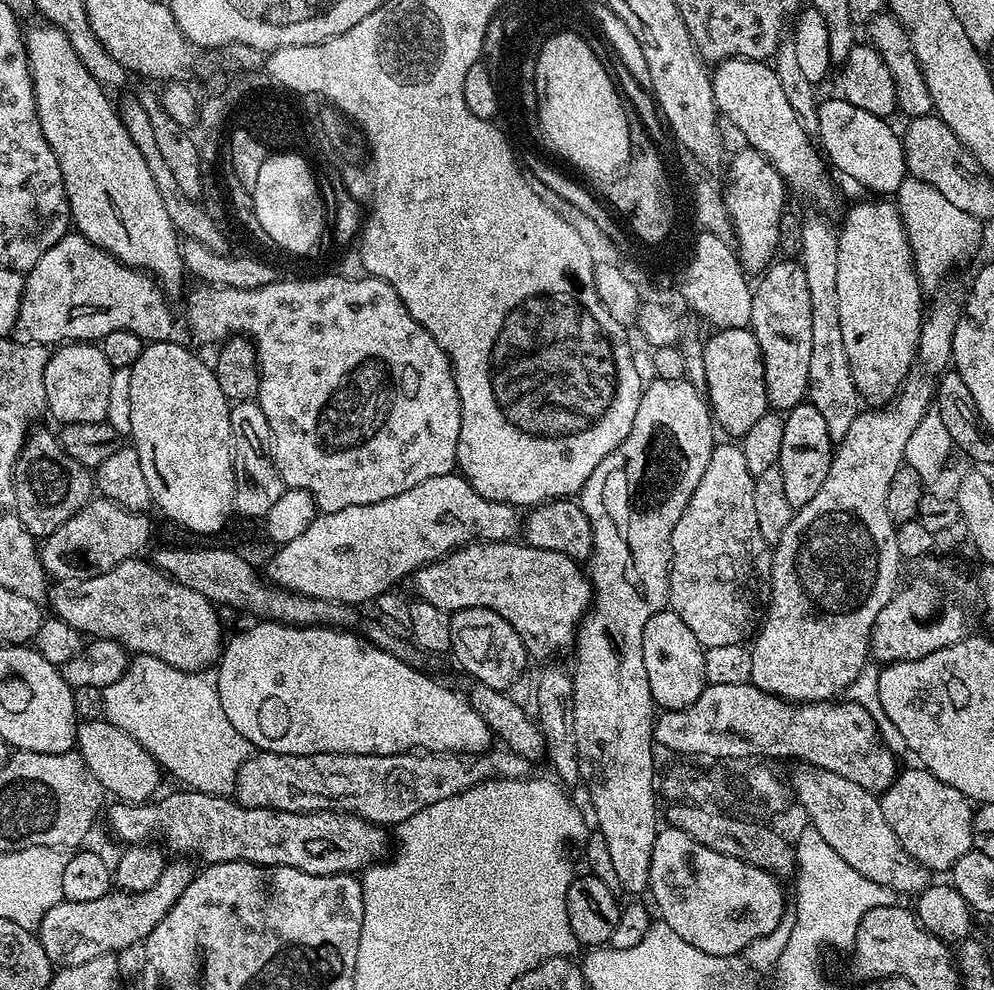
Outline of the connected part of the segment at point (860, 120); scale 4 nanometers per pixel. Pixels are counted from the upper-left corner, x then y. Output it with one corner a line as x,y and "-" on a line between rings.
841,96
823,99
816,113
818,142
831,165
833,163
842,173
880,196
893,195
901,187
908,176
903,139
887,119
867,113

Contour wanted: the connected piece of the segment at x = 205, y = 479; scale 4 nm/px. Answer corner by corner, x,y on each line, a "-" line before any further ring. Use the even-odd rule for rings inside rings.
152,342
149,343
142,350
142,354
138,358
138,362
134,362
132,364
130,374
130,444
131,447
135,448
136,453
138,454
138,462
140,463
140,469
142,470
142,474
146,474
146,486
150,486
150,494
152,495
152,503
158,509
161,508
162,511
165,512
166,515
169,516
170,519
173,520
176,524
181,524
184,528
189,528
192,532
216,532
220,527
223,526
224,523
228,520
228,515
233,515
234,505
236,503
236,475
234,474
234,470
232,469
232,435
230,434
230,414
228,413
228,409
230,407
230,402
226,399
226,397
222,394
222,386
218,386
218,378
216,377
215,371
211,367
208,368
203,364
202,361
199,360
198,357
195,356
192,352
187,352
186,349
183,348
182,345
176,344
177,342

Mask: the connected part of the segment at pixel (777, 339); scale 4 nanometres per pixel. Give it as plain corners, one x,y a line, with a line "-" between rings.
780,258
769,264
759,280
760,285
755,285
752,294
752,323
750,327
760,347
760,357
764,363
764,385
766,386
768,403
773,409
787,410
805,403
808,394
808,379
810,378
810,289
806,286
804,265
792,258

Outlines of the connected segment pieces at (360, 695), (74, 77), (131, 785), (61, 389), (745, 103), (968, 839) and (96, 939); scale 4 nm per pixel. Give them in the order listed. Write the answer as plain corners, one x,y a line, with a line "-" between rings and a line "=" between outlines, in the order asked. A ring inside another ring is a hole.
256,622
253,628
240,632
232,641
225,643
218,661
217,686
226,717
235,730
246,738
253,749
274,754
294,754
295,756
313,756
323,752
345,752
346,754
374,754
375,756
399,756
423,750
428,754
483,754
493,747
494,736
487,722
475,712
467,699
451,692
444,684
431,680
424,672
419,672
407,661
391,656
383,648
352,636
351,631
337,630
331,626
289,626
279,622
=
48,22
41,24
41,28
26,32
28,68
32,72
42,134
58,158
58,170
62,170
64,193
68,199
68,215
75,231
128,268
151,274
165,289
178,287
186,277
182,240
166,214
162,194
158,192
145,159
130,140
119,111
108,101
105,85
94,79
79,60
66,32
=
88,720
76,729
76,748
92,777
100,783
105,793
116,795
120,802
144,802
160,784
161,765
138,741
108,720
=
88,342
61,345
49,357
44,375
49,413
52,412
63,425
105,421
108,417
106,409
110,400
110,378
113,371
97,345
=
733,58
717,63
715,68
711,78
719,115
742,130
745,141
775,166
791,191
793,188
796,192
809,192
812,196
830,195
832,188
828,185
828,172
824,169
825,157
790,106
782,90
782,82
778,82
775,67
758,60
=
915,767
908,768
905,772
903,769
893,784
879,797
882,814
886,822
890,822
890,830
894,830
898,842
922,867
933,873
947,873
954,866
954,862
962,858
962,854
973,851
974,804
927,768
=
187,859
165,863
158,874
158,882
146,890
129,894
123,890
113,890
94,902
63,902
53,906
41,918
38,935
42,950
57,969
78,966
90,962
99,956
119,953
119,948
128,948
131,944
139,945
166,918
166,914
182,898
182,890
190,886
194,868
187,864

